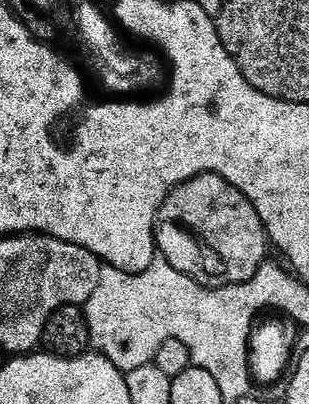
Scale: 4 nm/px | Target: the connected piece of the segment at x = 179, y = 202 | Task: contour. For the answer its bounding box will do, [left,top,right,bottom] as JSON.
[155,172,269,289]

